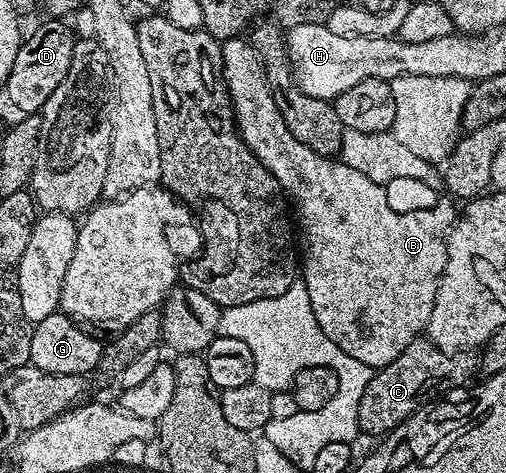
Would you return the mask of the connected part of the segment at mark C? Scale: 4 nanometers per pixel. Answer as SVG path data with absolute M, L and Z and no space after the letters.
M426 336L415 338L413 344L409 344L401 356L397 356L397 360L378 367L372 373L365 392L361 392L361 404L357 404L360 431L364 435L383 436L397 429L426 402L468 385L474 379L471 377L480 373L479 359L480 355L474 349L442 350Z

